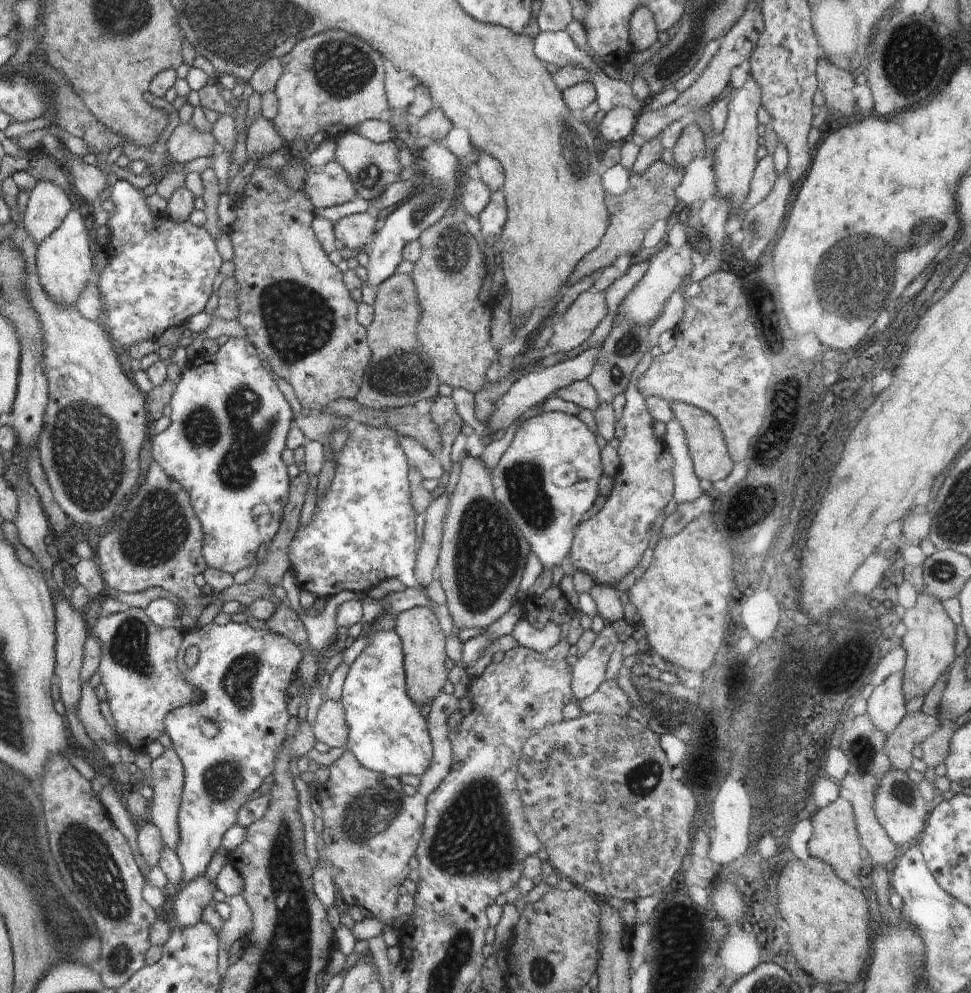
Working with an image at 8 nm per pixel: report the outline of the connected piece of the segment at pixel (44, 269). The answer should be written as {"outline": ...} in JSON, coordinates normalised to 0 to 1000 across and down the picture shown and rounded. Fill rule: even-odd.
{"outline":[[[73,211],[64,226],[47,239],[37,253],[38,273],[43,290],[59,307],[77,309],[83,294],[93,285],[97,256],[93,252],[93,240],[89,226],[80,211]]]}

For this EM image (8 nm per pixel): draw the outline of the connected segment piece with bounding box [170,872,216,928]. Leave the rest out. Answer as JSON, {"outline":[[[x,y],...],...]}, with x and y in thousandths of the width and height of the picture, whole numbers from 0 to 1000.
{"outline":[[[212,879],[205,880],[176,902],[180,924],[177,933],[194,935],[204,931],[210,914],[216,910],[222,896]]]}

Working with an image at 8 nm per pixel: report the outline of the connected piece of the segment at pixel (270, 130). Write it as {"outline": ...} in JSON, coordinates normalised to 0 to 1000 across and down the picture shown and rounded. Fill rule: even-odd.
{"outline":[[[271,116],[260,123],[252,142],[255,160],[264,164],[266,160],[272,159],[272,154],[280,155],[294,150],[292,140],[283,131],[281,122],[272,119]]]}

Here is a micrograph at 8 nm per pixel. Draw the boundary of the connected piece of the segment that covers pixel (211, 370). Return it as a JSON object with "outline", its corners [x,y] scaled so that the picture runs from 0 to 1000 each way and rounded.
{"outline":[[[237,340],[225,353],[216,358],[211,352],[205,351],[203,360],[197,363],[195,368],[186,376],[186,382],[180,391],[179,397],[176,399],[174,408],[177,412],[175,417],[175,428],[166,436],[157,438],[154,451],[157,461],[170,473],[170,476],[182,483],[189,491],[192,491],[196,506],[199,510],[201,519],[206,525],[208,536],[210,539],[208,560],[214,571],[225,573],[238,579],[243,578],[245,574],[255,572],[264,566],[264,554],[270,546],[278,548],[279,544],[284,540],[289,529],[290,519],[294,508],[296,507],[299,493],[299,481],[295,476],[296,468],[290,462],[290,454],[296,451],[295,442],[303,427],[303,417],[299,412],[295,400],[288,394],[284,384],[278,380],[273,373],[273,367],[269,365],[268,354],[262,349],[256,342]]]}

